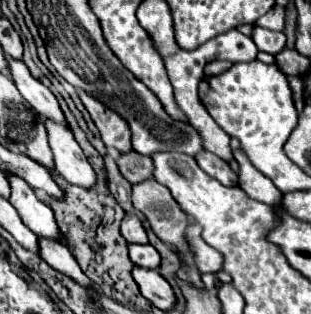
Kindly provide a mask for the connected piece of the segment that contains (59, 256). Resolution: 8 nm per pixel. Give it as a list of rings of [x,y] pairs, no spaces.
[[[39,238],[39,244],[41,244],[41,258],[49,266],[67,274],[69,278],[75,278],[75,282],[79,282],[81,286],[87,286],[87,288],[93,286],[89,282],[87,274],[83,274],[79,262],[75,262],[75,256],[71,254],[71,250],[65,244],[55,242],[55,240],[45,240],[45,238]]]

